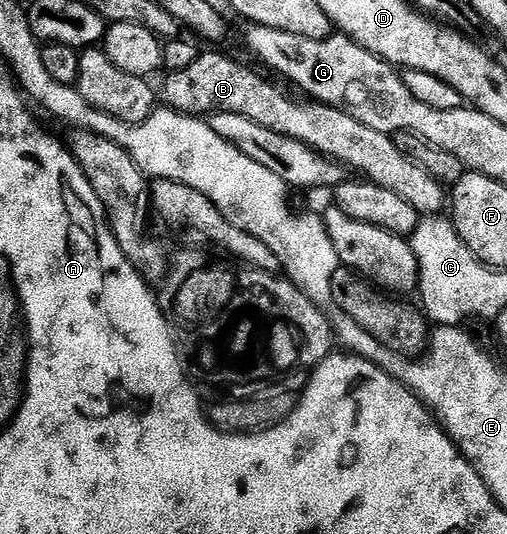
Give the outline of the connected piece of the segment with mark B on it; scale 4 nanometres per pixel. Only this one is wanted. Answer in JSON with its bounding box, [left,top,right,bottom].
[161,53,444,216]

